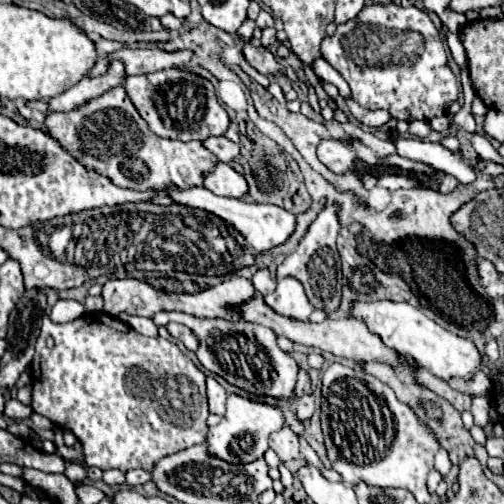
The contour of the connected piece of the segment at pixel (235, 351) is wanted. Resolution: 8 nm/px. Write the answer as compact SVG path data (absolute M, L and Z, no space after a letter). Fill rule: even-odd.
M194 317L194 333L200 341L198 359L208 371L260 397L264 395L280 397L280 399L292 397L298 365L288 353L284 353L276 345L276 335L270 329L260 327L256 323L248 323L248 321L230 323L224 319L196 319Z

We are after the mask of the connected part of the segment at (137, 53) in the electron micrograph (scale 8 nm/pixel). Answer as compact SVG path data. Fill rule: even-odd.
M158 47L122 49L122 51L116 51L98 59L90 75L102 75L108 69L110 59L122 59L126 65L126 75L146 75L146 73L154 73L154 71L162 71L162 69L170 69L178 65L188 65L192 55L194 53L188 49L184 51L164 51Z

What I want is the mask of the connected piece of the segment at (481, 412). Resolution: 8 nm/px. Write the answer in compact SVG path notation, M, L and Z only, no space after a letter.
M474 397L470 409L470 413L474 415L474 423L482 429L488 425L488 403L490 403L488 397Z

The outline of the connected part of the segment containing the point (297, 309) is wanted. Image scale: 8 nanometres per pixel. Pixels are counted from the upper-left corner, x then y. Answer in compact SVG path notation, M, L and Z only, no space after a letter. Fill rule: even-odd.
M292 277L278 281L276 291L266 295L264 303L268 303L268 307L272 307L272 311L276 311L278 315L284 315L290 319L308 321L312 313L312 305L304 293L302 283Z

